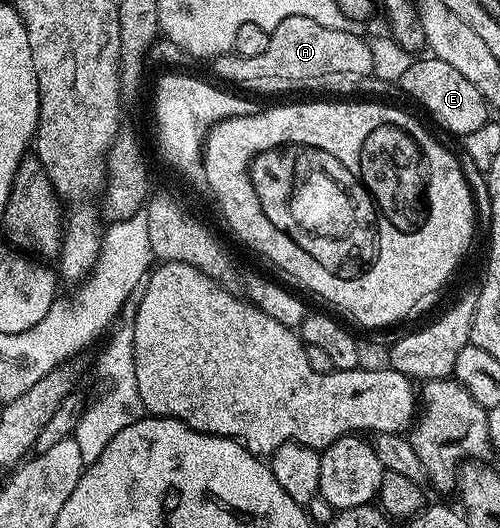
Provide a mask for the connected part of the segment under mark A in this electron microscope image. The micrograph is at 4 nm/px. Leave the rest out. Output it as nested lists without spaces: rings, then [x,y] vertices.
[[[285,17],[285,21],[281,21],[281,25],[277,25],[271,32],[268,47],[258,57],[241,57],[234,53],[216,55],[213,60],[214,78],[227,85],[240,83],[244,92],[255,93],[251,91],[310,88],[317,77],[330,76],[332,73],[370,76],[373,71],[373,56],[368,40],[363,38],[362,34],[354,35],[341,29],[329,29],[309,17]]]

